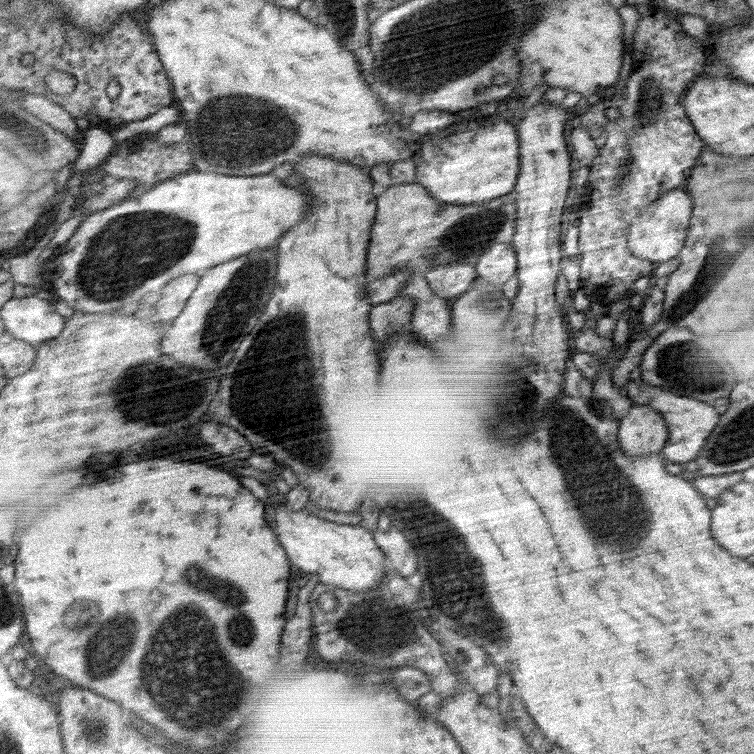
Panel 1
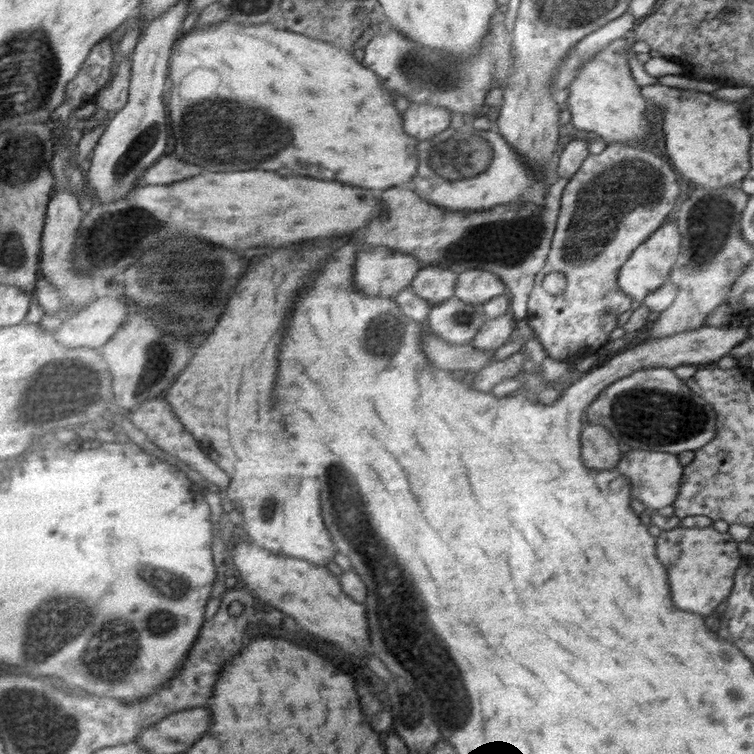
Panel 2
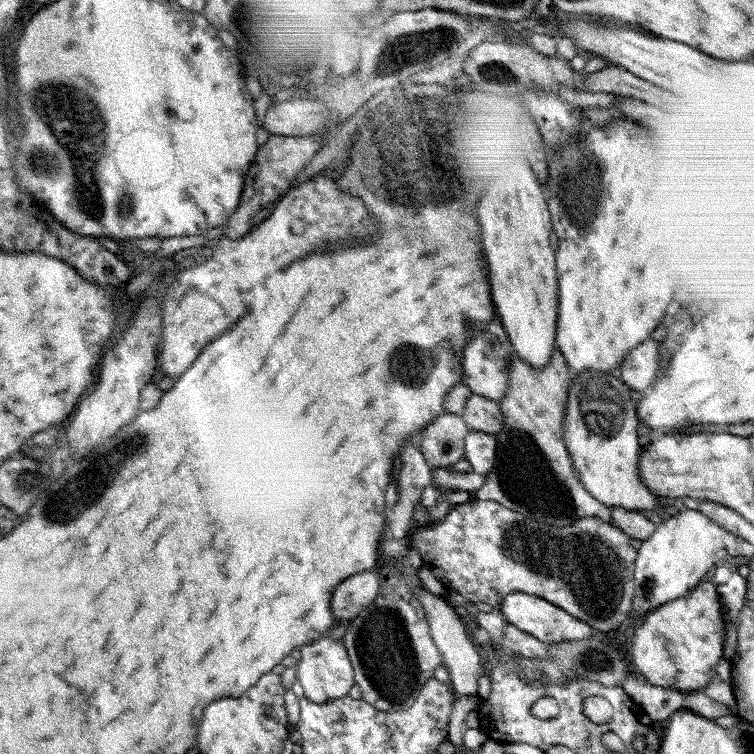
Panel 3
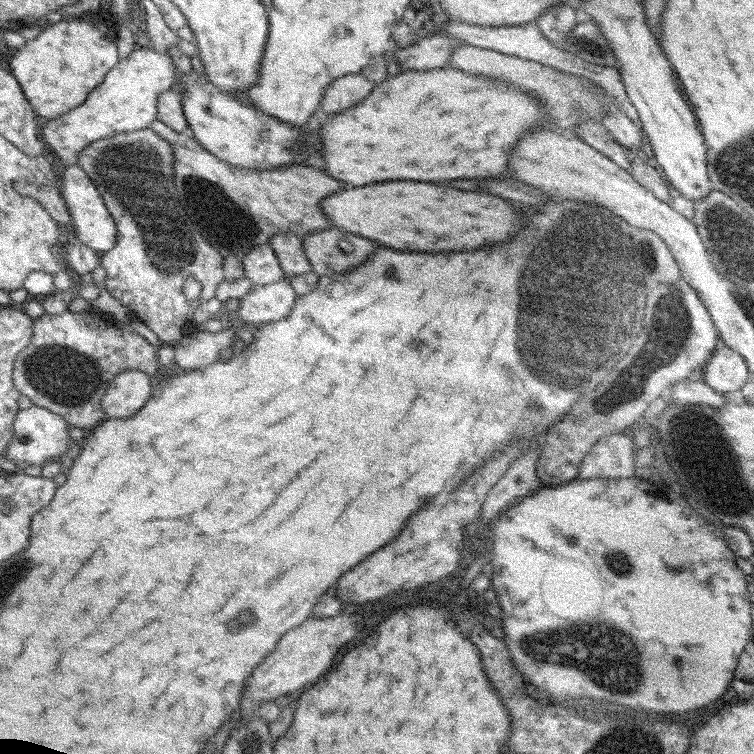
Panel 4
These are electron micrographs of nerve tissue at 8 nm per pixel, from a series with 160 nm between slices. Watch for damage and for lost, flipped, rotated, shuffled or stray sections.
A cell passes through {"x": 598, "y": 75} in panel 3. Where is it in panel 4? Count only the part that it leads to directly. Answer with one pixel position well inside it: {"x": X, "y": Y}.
{"x": 643, "y": 172}

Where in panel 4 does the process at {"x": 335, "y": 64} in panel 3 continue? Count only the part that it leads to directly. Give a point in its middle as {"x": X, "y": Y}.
{"x": 695, "y": 392}

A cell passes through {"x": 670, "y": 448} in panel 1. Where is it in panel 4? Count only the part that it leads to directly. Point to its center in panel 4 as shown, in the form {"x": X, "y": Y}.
{"x": 39, "y": 436}

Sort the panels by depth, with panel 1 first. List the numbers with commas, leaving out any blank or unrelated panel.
1, 2, 3, 4

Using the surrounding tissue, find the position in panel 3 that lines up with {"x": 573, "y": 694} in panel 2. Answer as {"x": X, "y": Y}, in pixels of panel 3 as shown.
{"x": 97, "y": 626}

